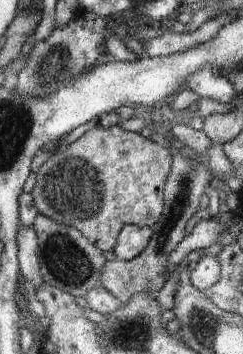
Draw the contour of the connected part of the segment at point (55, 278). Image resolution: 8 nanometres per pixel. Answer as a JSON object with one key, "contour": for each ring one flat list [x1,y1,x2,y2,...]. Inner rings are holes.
{"contour":[[39,214,36,215,32,228,38,239,36,251,41,277,46,283,70,293,78,300,93,287,101,286,105,256,79,230,53,223,51,219]]}

